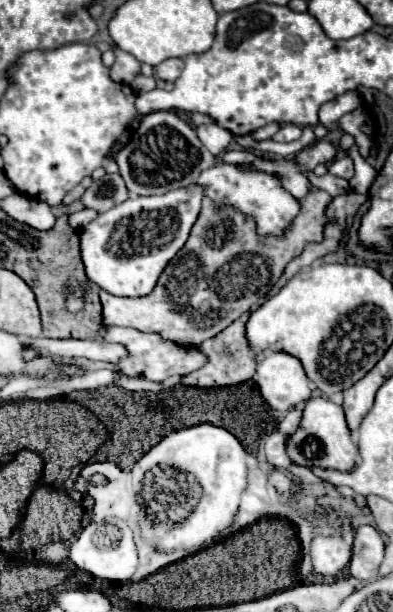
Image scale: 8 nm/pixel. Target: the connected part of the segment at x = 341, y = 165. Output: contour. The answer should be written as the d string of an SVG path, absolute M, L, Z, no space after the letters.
M349 156L335 160L335 162L331 164L331 174L341 176L341 178L345 178L345 180L351 180L351 176L353 176L353 160L351 160Z

